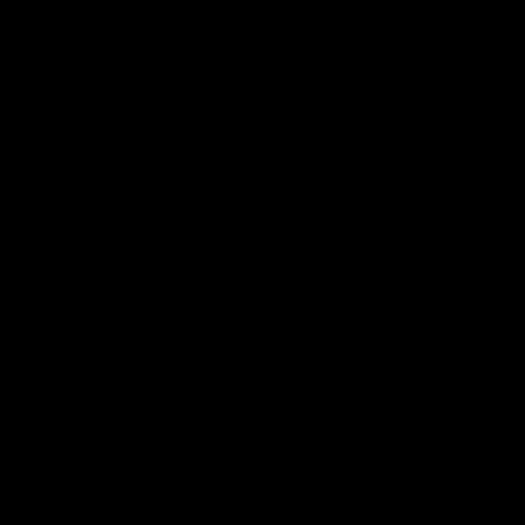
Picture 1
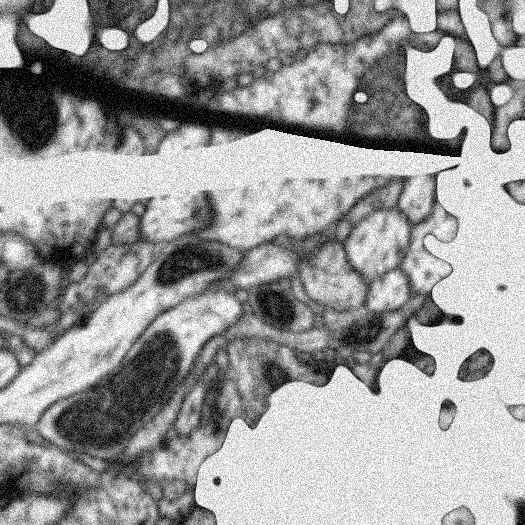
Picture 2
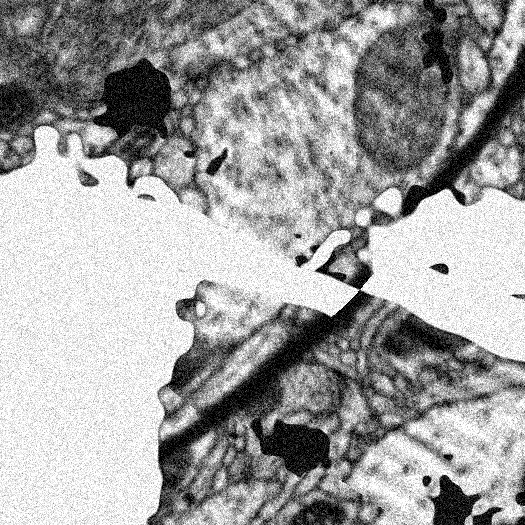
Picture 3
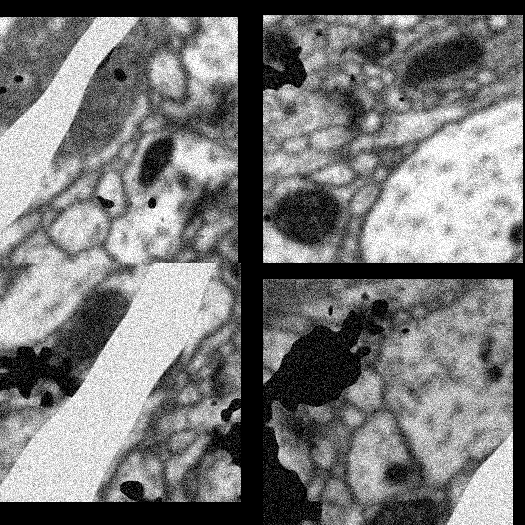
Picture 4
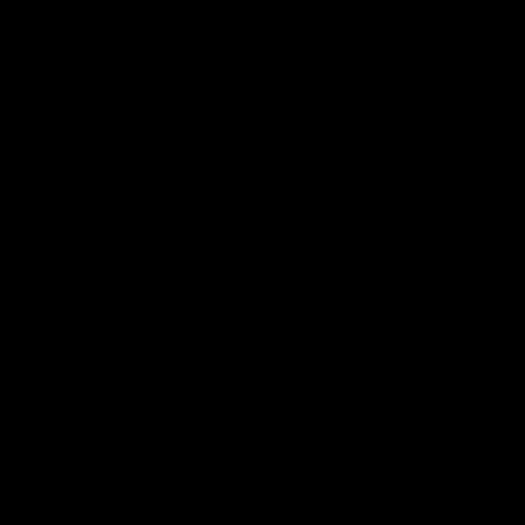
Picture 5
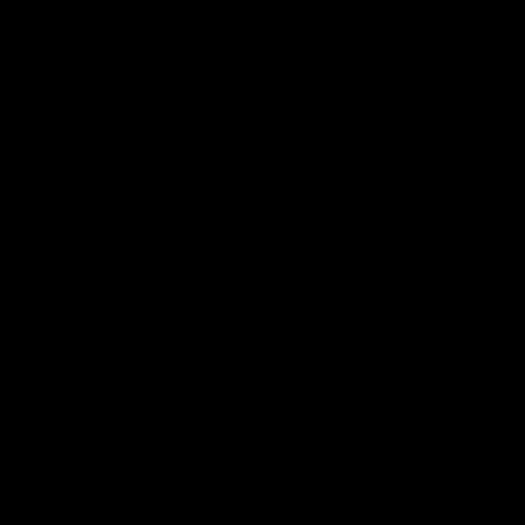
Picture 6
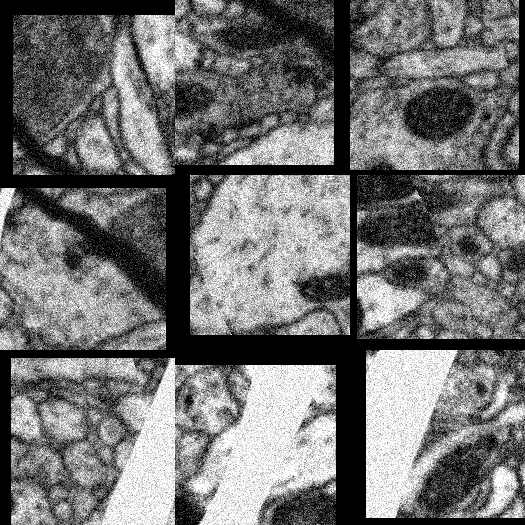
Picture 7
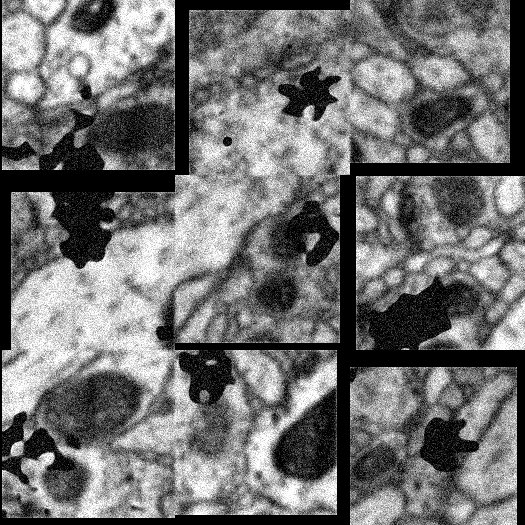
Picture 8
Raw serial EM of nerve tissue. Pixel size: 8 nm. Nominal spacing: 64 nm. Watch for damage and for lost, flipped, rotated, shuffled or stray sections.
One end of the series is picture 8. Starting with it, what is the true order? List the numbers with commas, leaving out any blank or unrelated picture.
8, 3, 2, 4, 7

